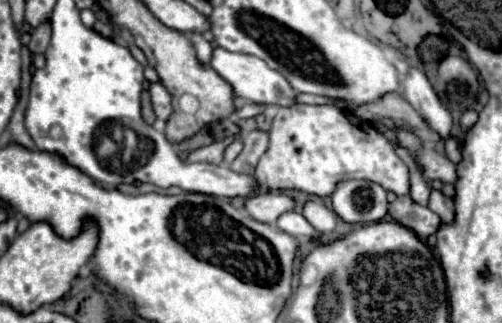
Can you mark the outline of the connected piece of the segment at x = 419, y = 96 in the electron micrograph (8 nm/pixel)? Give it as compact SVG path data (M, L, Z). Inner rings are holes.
M412 68L408 76L402 80L404 98L412 104L412 108L424 118L424 122L436 130L444 140L450 138L452 132L452 114L442 106L436 98L436 92L422 70Z

